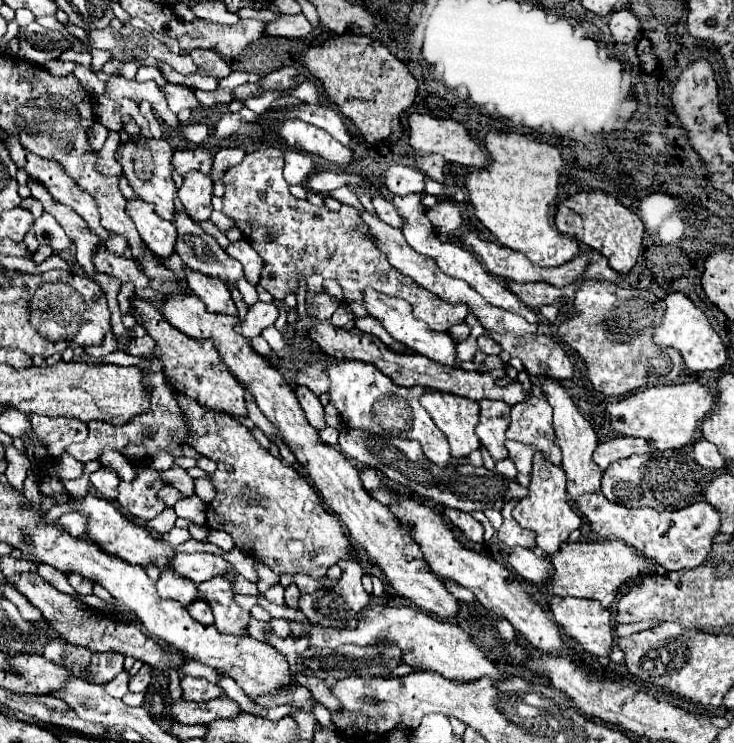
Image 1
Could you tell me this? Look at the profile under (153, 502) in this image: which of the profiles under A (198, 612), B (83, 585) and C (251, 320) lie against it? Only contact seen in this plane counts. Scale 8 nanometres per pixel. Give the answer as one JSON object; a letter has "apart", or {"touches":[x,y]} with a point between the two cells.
{"A":"apart","B":"apart","C":"apart"}

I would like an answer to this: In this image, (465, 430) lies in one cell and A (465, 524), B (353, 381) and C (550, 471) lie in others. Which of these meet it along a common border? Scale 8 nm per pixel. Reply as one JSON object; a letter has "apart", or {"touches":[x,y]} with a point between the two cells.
{"A":"apart","B":{"touches":[435,423]},"C":"apart"}

